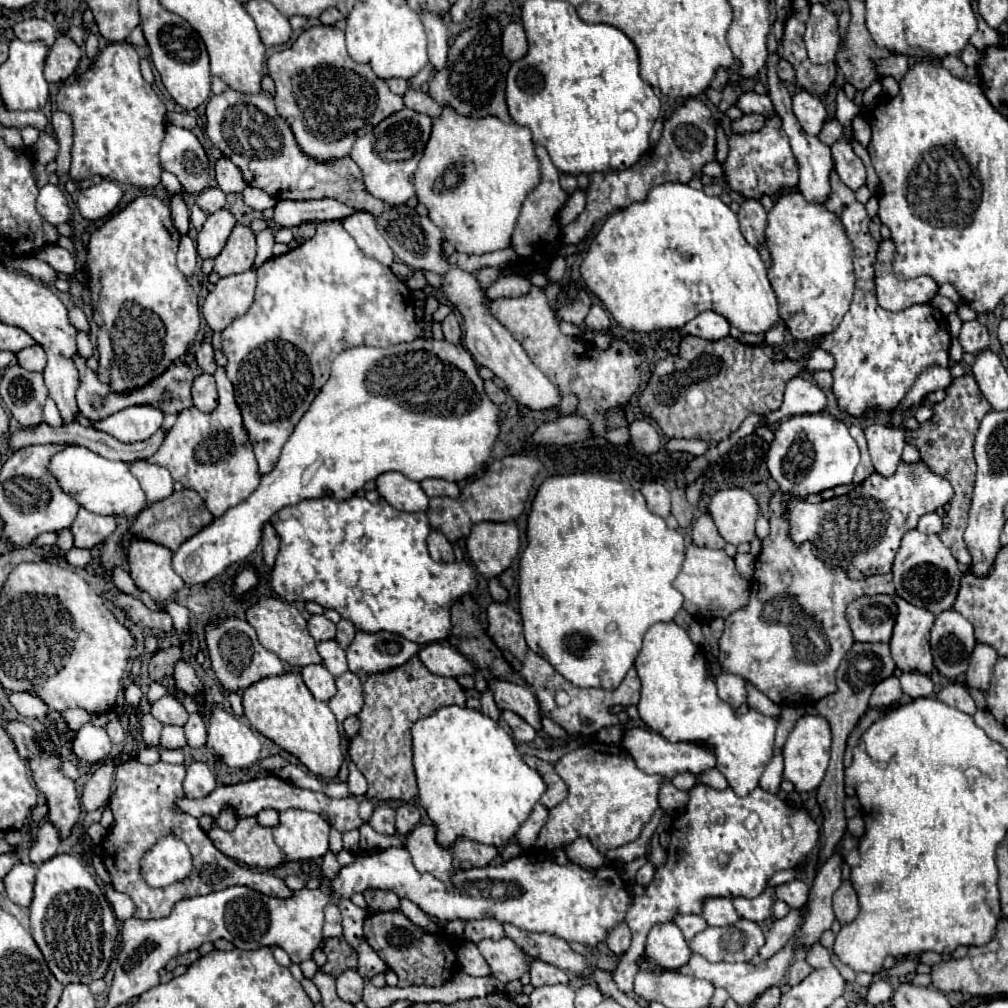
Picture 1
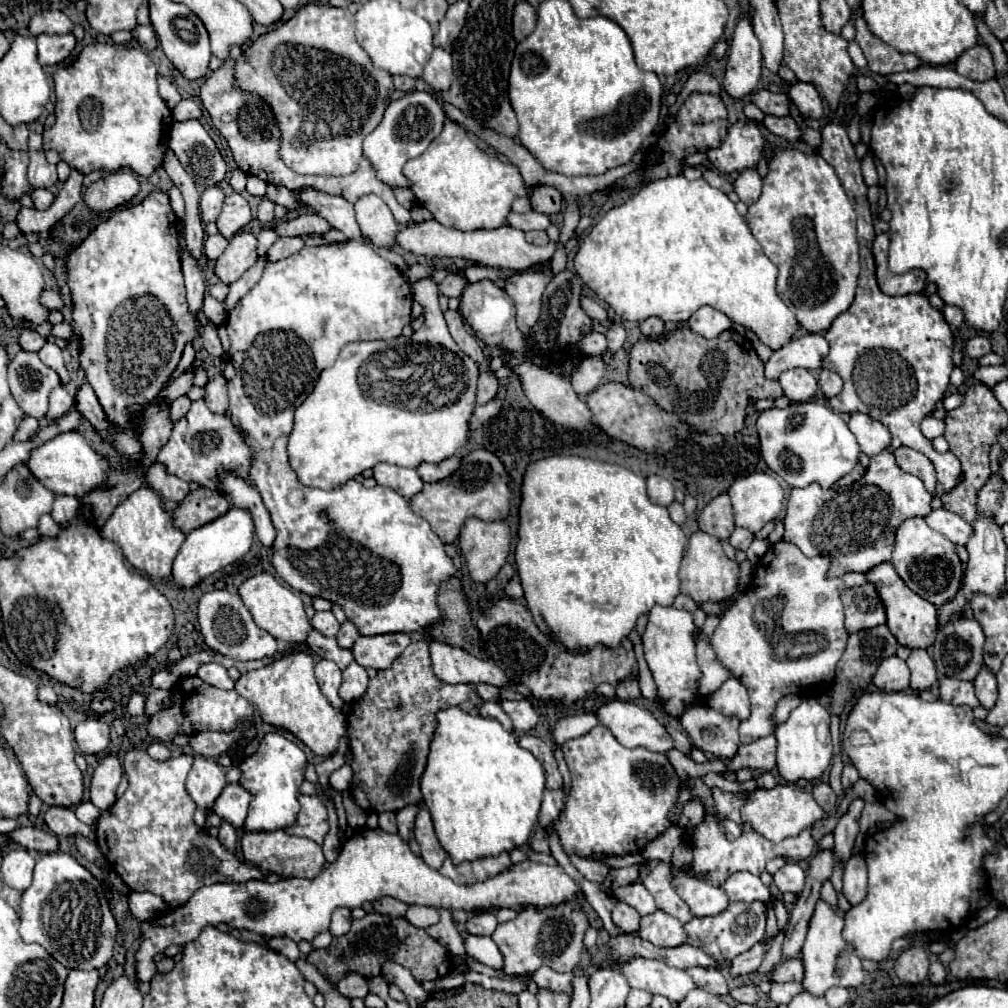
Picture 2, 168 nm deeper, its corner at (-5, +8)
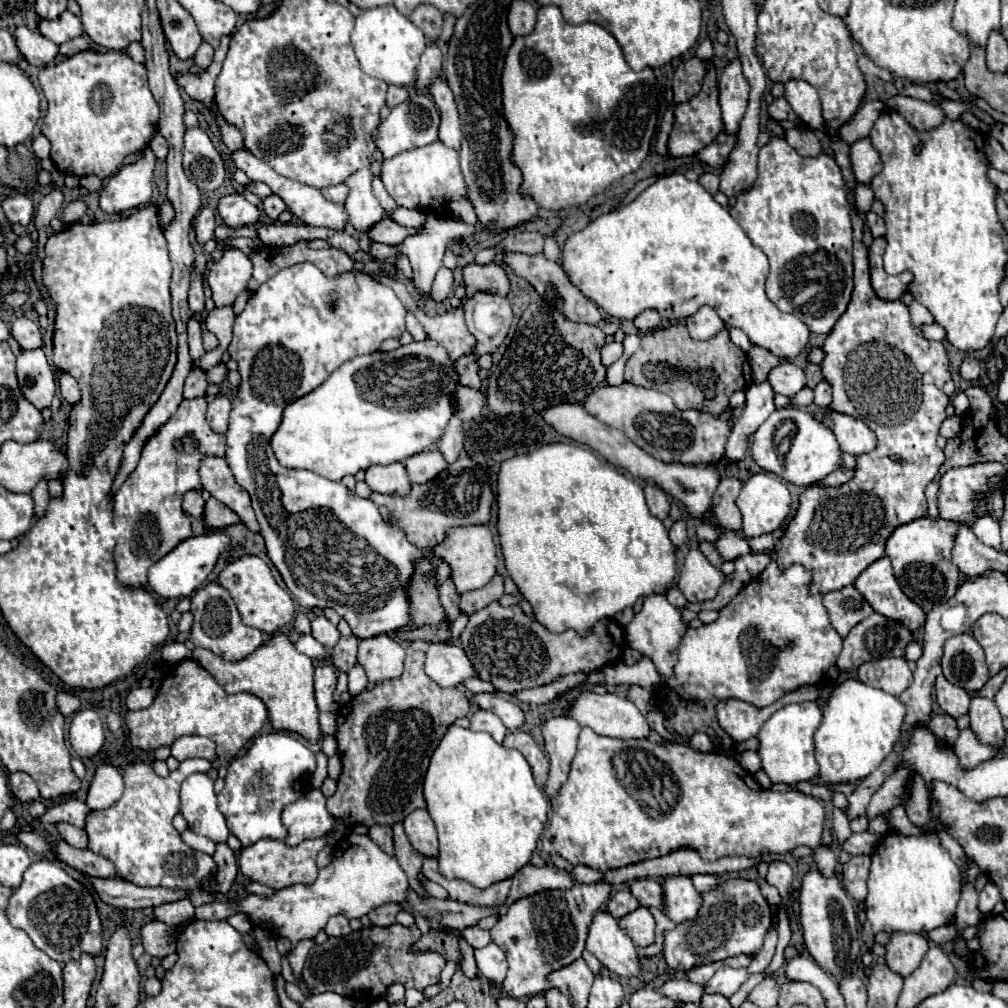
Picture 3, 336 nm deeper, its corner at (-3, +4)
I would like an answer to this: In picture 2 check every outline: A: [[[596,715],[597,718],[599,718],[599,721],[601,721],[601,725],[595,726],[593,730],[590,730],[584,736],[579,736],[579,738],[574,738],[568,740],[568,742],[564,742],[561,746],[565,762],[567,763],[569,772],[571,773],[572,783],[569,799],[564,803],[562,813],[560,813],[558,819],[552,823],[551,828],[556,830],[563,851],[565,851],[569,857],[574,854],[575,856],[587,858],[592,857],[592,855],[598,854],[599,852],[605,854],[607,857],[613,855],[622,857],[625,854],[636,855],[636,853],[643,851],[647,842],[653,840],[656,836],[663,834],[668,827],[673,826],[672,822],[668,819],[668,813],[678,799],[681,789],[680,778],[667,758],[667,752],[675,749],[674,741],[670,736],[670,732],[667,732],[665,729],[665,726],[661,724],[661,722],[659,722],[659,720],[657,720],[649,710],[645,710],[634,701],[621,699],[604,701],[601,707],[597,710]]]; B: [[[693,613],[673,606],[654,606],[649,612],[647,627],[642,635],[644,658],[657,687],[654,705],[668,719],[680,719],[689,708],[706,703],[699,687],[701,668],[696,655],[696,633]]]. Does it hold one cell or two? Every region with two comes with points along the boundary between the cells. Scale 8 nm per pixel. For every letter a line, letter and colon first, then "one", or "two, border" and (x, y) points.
A: two, border (601, 725), (604, 725), (627, 747), (644, 747), (650, 751), (666, 755)
B: one

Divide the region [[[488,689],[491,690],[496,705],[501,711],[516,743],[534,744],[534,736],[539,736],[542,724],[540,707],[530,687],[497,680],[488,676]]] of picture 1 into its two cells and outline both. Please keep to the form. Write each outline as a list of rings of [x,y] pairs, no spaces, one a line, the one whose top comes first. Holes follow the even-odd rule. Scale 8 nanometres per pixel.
[[[488,676],[488,689],[491,690],[499,710],[511,710],[526,720],[537,732],[541,732],[540,707],[530,687],[497,680]]]
[[[502,710],[501,714],[505,722],[508,723],[509,728],[512,729],[512,737],[516,743],[534,744],[532,741],[534,740],[534,736],[539,736],[539,732],[537,732],[536,729],[532,728],[532,726],[530,726],[526,720],[522,719],[522,717],[518,716],[516,712]]]

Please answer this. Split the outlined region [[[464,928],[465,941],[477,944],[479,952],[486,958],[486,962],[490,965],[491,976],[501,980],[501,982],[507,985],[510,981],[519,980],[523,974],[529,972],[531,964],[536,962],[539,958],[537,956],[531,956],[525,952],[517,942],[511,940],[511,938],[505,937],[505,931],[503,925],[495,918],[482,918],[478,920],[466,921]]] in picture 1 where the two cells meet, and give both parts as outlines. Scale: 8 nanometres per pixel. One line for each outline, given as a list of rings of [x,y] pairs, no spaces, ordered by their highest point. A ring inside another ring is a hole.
[[[482,918],[466,921],[464,928],[465,941],[479,944],[481,940],[502,940],[505,938],[503,925],[495,918]]]
[[[511,938],[502,940],[484,939],[477,945],[479,952],[490,965],[491,976],[507,985],[510,981],[519,980],[529,972],[531,964],[539,958],[525,952]]]

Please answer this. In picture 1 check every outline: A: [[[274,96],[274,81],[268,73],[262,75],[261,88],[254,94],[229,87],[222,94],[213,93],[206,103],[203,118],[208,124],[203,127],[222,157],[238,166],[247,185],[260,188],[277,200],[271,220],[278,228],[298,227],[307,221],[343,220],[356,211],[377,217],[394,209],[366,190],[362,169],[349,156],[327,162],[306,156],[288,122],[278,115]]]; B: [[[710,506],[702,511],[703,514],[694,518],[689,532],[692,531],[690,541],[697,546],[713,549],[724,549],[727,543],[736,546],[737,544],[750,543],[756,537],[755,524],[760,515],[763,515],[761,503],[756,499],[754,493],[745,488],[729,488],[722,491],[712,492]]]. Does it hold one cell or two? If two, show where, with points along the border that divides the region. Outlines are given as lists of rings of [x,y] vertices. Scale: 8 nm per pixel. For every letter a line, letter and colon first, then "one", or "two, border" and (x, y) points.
A: two, border (277, 201), (287, 198), (298, 200), (328, 197), (357, 210)
B: two, border (704, 511), (713, 519), (717, 532), (726, 543)

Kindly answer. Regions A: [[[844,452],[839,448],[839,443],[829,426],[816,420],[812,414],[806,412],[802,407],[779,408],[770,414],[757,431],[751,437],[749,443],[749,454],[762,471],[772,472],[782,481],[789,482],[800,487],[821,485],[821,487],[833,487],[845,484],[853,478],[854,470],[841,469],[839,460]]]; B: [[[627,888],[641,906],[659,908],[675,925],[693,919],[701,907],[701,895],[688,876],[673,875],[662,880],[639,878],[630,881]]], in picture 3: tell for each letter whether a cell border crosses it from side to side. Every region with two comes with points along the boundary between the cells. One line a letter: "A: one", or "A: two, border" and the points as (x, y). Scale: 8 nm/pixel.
A: two, border (840, 469), (831, 471), (810, 485)
B: two, border (661, 880), (662, 896), (662, 911)

